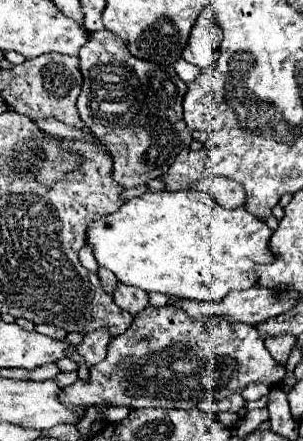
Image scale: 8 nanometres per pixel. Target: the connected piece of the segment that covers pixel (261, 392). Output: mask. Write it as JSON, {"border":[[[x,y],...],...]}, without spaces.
{"border":[[[252,383],[252,385],[248,385],[248,387],[242,391],[242,397],[244,397],[244,401],[256,401],[256,399],[262,399],[268,391],[270,391],[268,385]]]}

